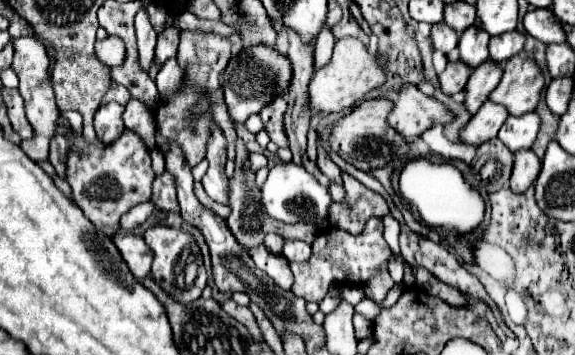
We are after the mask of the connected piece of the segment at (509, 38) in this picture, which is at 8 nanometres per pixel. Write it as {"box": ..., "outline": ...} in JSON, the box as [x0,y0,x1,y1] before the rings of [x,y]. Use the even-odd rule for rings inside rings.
{"box":[488,32,524,64],"outline":[[[506,32],[502,36],[492,36],[488,50],[490,50],[490,60],[504,64],[524,48],[524,36],[520,32]]]}

